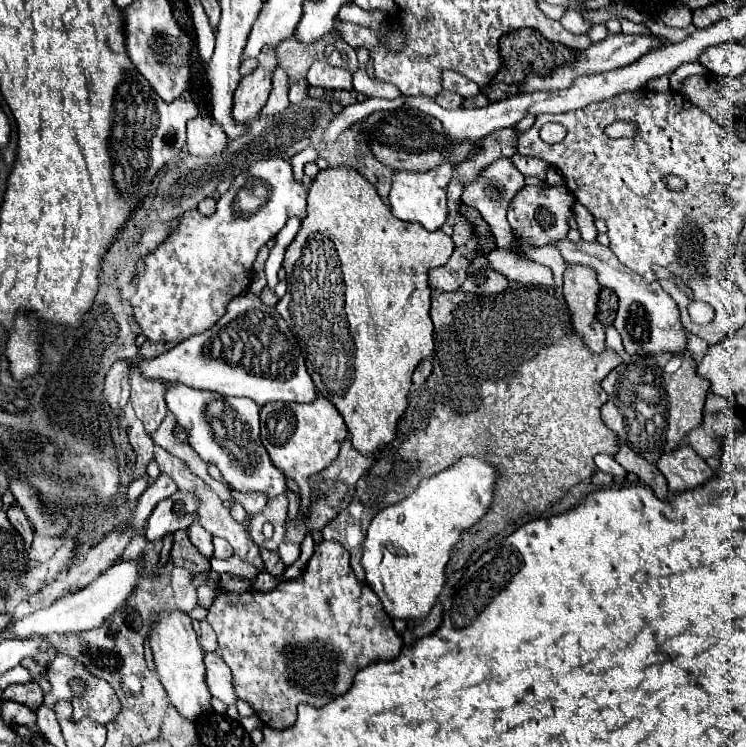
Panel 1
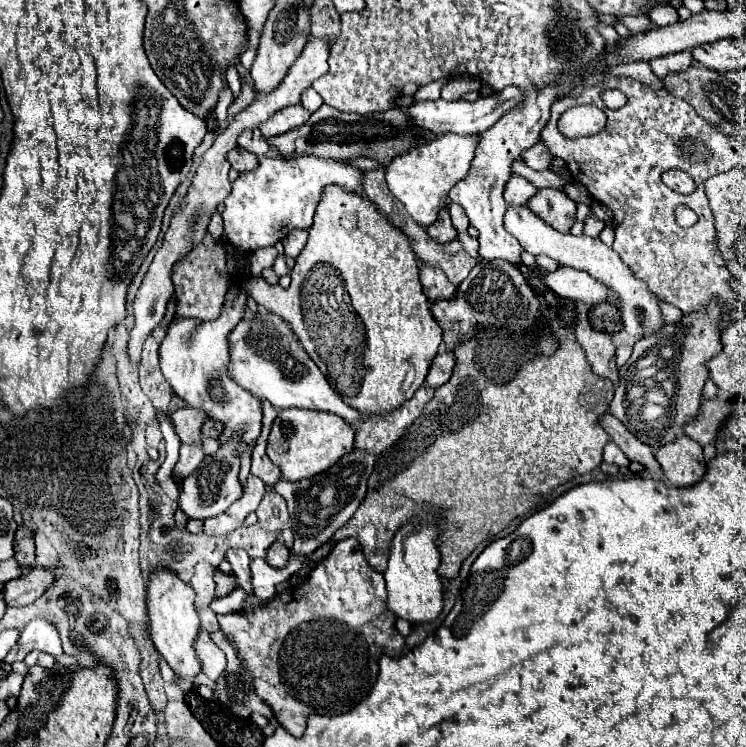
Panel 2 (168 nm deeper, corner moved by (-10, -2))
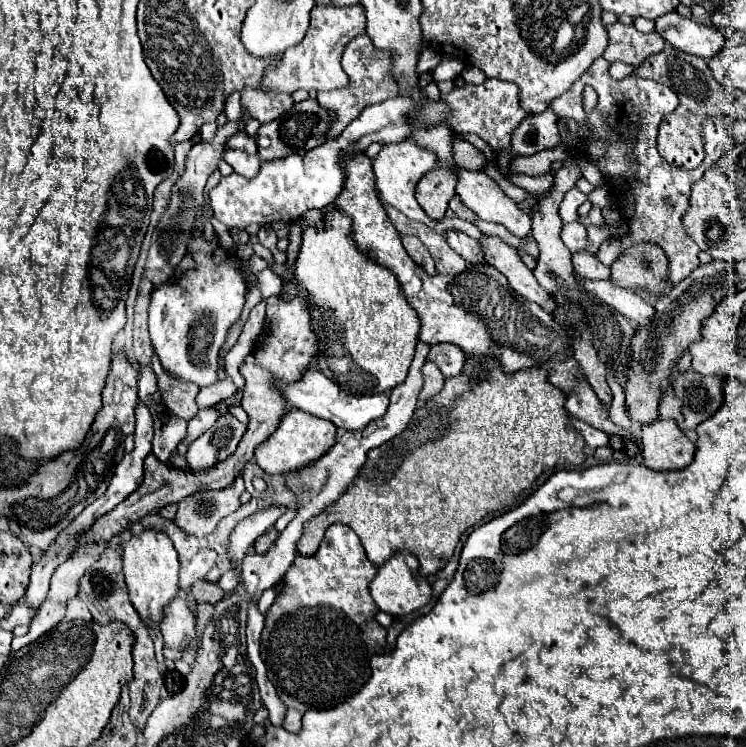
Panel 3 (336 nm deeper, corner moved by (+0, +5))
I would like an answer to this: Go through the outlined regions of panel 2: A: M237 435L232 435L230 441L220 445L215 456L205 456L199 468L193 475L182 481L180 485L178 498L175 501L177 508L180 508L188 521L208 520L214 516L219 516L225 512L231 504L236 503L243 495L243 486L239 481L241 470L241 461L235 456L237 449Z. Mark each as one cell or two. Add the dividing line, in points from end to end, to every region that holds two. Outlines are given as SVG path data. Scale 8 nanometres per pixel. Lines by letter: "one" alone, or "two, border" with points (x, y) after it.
A: one

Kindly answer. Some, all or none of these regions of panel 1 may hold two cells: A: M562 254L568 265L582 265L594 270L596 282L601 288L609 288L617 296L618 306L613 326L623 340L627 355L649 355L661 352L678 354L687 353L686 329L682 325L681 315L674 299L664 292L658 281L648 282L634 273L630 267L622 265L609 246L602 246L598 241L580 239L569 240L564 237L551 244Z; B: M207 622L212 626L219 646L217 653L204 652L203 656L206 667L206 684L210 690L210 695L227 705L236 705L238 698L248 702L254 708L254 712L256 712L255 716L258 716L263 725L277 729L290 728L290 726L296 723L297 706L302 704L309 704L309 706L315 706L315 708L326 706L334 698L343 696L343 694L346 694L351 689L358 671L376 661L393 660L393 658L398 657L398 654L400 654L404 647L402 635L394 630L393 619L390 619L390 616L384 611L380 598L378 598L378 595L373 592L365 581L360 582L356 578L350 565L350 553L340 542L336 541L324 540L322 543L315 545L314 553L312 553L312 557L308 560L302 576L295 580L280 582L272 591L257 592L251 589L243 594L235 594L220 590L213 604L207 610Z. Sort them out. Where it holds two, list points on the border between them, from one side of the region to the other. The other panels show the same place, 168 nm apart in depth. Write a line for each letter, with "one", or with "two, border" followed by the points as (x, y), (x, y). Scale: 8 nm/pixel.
A: one
B: two, border (218, 652), (221, 659), (229, 667), (233, 689), (237, 698)

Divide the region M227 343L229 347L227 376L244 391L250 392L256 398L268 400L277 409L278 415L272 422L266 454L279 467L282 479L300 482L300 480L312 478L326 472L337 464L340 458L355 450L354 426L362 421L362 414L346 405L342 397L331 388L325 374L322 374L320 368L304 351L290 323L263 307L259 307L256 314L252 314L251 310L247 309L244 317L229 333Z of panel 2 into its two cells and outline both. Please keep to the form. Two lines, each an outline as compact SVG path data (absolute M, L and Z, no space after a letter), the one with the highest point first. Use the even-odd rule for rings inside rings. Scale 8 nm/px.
M259 307L256 314L247 309L227 338L229 362L227 376L237 386L256 398L268 400L277 411L288 408L330 412L356 426L363 416L342 400L331 388L325 374L304 351L290 323L269 310Z
M288 408L277 411L277 416L272 422L266 454L270 460L279 467L282 472L282 479L289 482L300 482L307 478L312 478L322 472L326 472L334 464L338 463L340 458L355 450L355 429L354 426L345 422L344 418L331 414L330 412L303 410L300 408Z

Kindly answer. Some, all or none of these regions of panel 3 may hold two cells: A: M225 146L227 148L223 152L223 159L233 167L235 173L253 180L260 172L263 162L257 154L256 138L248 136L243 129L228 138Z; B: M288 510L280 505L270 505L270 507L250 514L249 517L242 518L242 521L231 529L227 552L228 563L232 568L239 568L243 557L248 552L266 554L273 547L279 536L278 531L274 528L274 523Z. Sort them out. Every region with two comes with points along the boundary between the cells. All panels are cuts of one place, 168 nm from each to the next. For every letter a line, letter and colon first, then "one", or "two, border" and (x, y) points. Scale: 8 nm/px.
A: two, border (227, 148), (242, 151), (257, 154)
B: two, border (273, 528), (270, 527), (253, 543), (252, 550)

